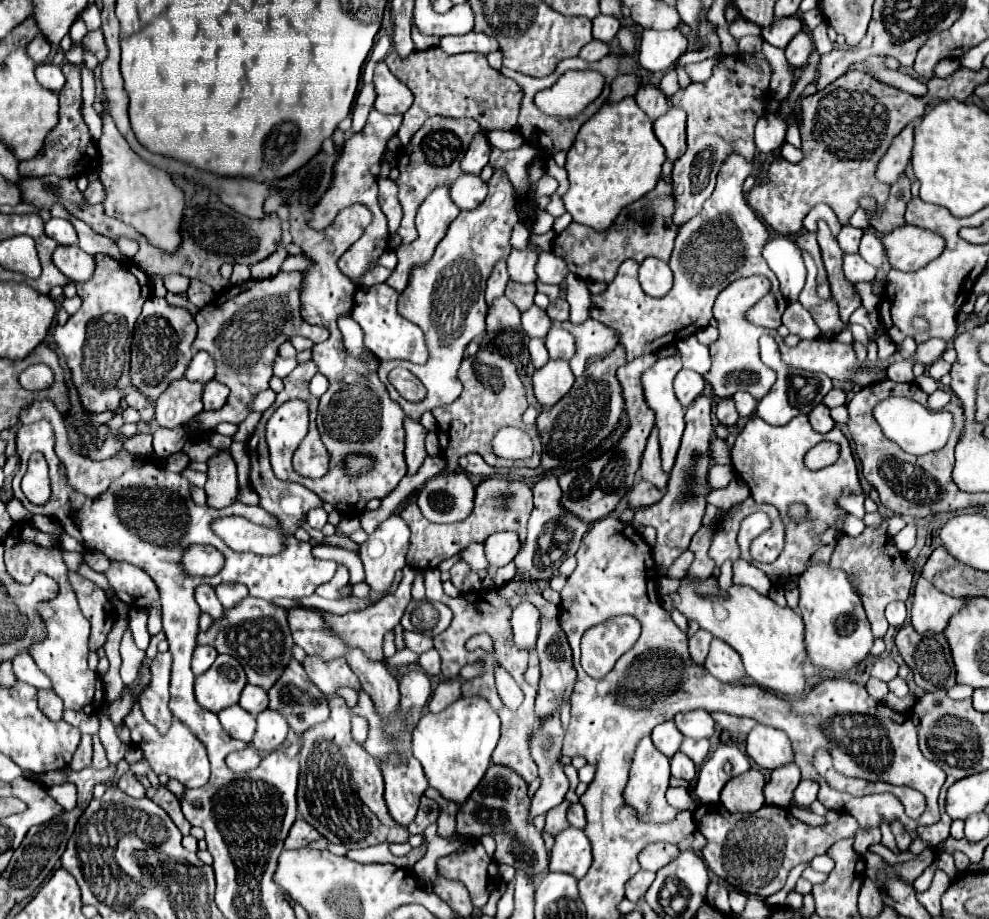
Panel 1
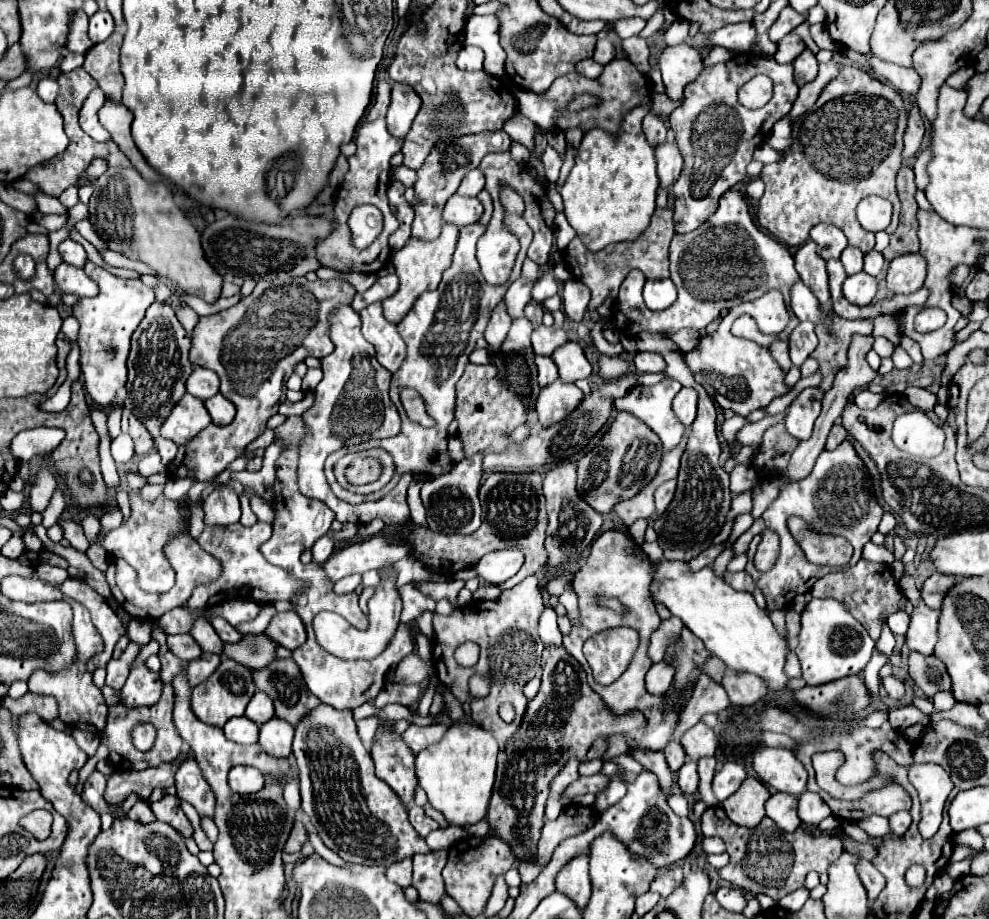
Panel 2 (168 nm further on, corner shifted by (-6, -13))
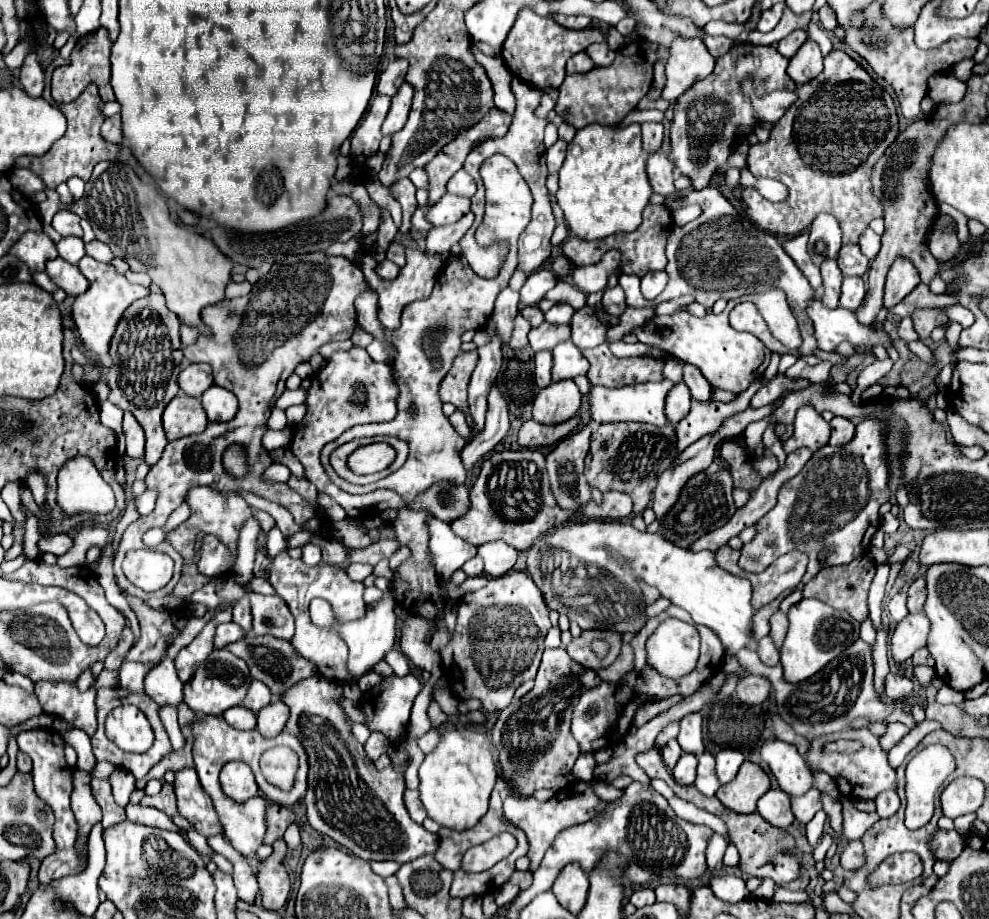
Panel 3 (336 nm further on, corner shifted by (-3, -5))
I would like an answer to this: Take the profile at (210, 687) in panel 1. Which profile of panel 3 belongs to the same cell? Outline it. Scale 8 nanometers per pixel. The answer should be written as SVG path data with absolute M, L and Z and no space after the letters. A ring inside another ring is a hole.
M226 648L214 650L210 658L196 670L192 680L184 684L184 702L196 712L196 714L212 714L212 716L222 716L228 708L238 706L248 688L250 688L252 676L248 672L248 666L242 658L230 654Z

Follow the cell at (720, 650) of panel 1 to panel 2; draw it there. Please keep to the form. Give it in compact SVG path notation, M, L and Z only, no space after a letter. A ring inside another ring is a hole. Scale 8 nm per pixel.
M725 670L721 684L731 698L731 704L735 706L753 706L767 694L767 684L759 676L749 672L737 676L735 672Z

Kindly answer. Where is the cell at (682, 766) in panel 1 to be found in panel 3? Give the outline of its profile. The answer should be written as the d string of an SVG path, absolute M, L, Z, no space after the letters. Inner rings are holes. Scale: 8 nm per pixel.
M682 754L678 764L672 770L676 782L684 784L684 786L690 786L696 780L696 766L698 766L698 760L696 760L694 754Z

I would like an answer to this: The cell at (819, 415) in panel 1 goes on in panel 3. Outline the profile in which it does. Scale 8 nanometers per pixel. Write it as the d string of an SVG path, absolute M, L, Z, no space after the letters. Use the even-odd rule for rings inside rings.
M834 416L832 422L830 422L830 428L832 428L832 436L830 436L830 446L840 446L848 440L852 440L854 436L854 424L842 416Z

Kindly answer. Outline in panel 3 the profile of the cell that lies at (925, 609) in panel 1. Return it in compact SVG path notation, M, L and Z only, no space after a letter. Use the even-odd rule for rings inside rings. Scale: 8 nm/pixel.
M924 610L918 614L908 614L902 622L898 622L896 630L890 638L892 658L896 662L906 662L918 648L926 646L926 638L930 634L930 620Z

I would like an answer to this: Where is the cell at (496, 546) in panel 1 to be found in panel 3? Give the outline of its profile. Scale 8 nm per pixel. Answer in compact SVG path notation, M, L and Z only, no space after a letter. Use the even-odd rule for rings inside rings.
M496 540L496 542L478 546L478 556L484 562L484 572L488 576L496 578L496 576L504 576L514 566L518 552L514 546L502 542L502 540Z

